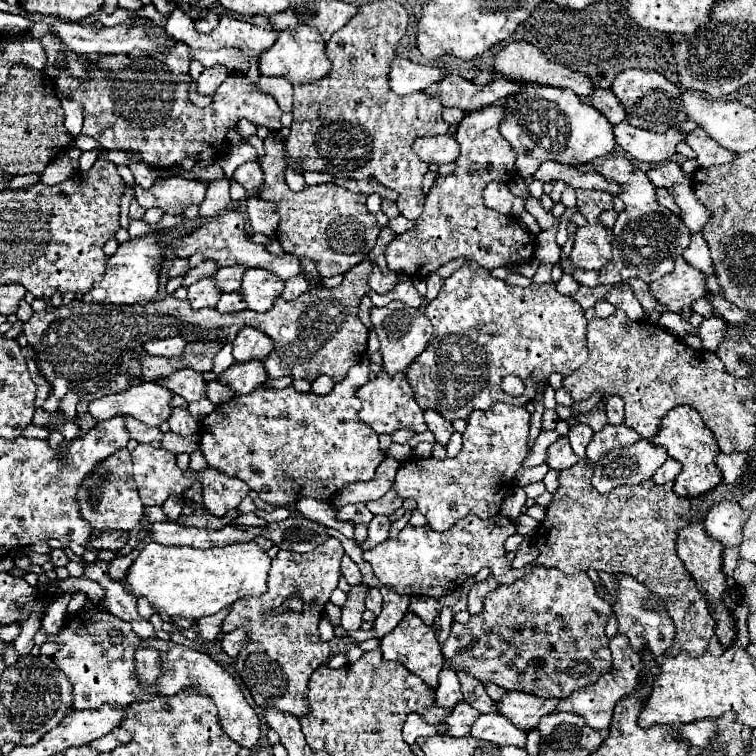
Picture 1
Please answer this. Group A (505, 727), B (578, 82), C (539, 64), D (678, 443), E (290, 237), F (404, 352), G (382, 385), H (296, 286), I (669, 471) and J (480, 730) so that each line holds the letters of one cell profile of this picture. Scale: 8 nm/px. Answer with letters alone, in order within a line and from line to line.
A J
B C
D
E
F
G
H
I

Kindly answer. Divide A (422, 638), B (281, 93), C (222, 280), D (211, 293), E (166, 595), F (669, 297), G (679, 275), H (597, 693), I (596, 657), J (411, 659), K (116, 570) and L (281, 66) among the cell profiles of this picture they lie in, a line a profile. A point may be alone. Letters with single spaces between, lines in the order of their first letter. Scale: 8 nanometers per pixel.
A J
B
C
D
E
F G
H
I
K
L

